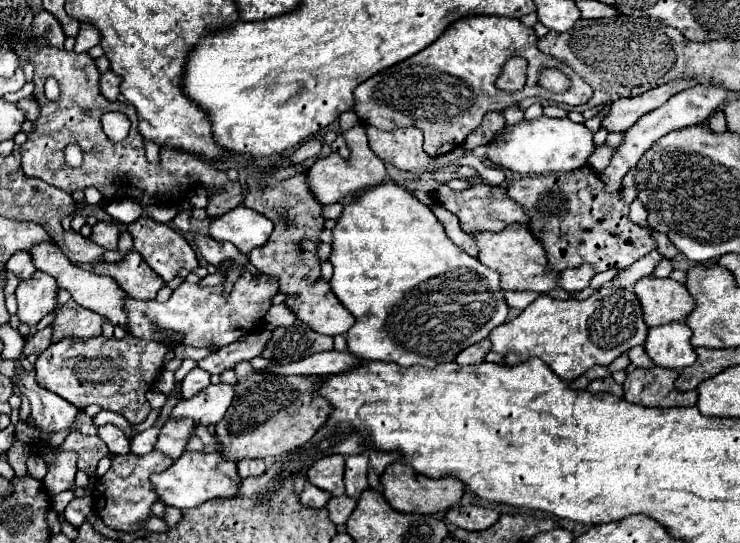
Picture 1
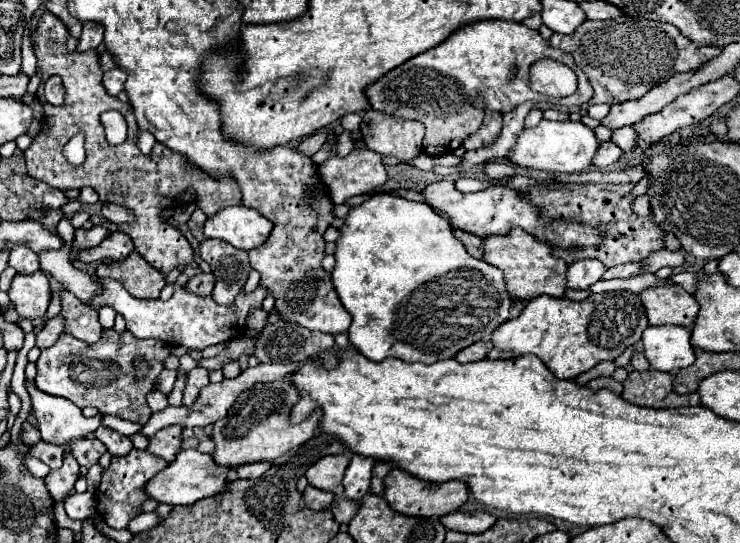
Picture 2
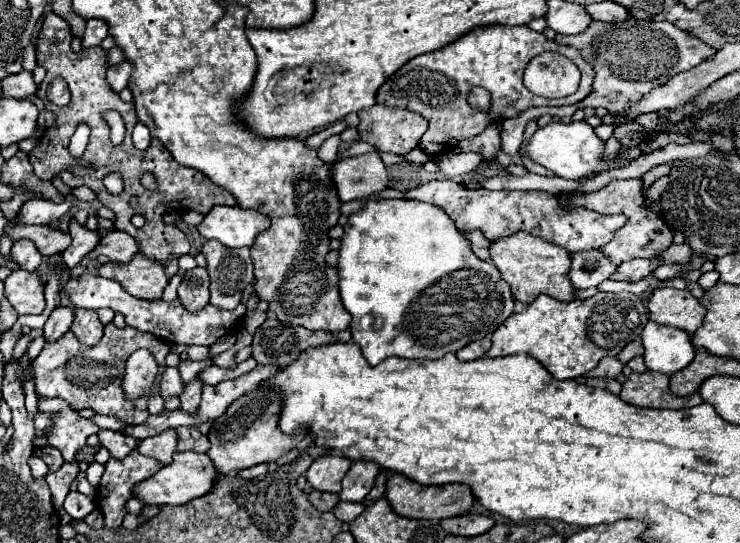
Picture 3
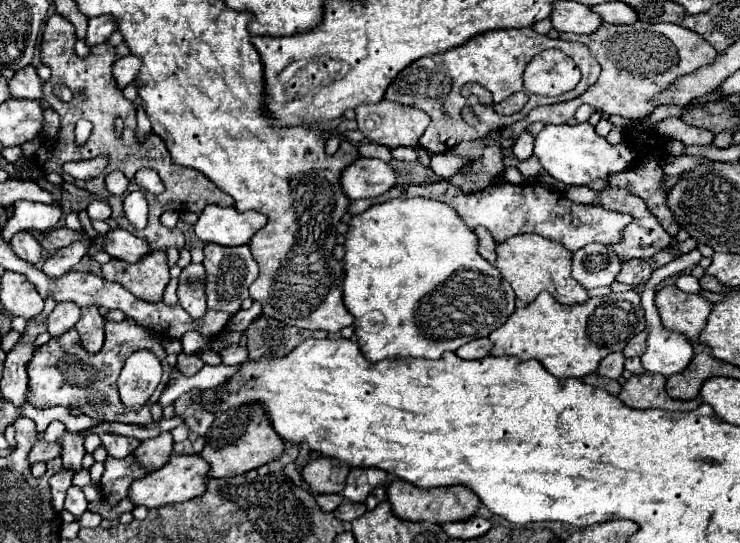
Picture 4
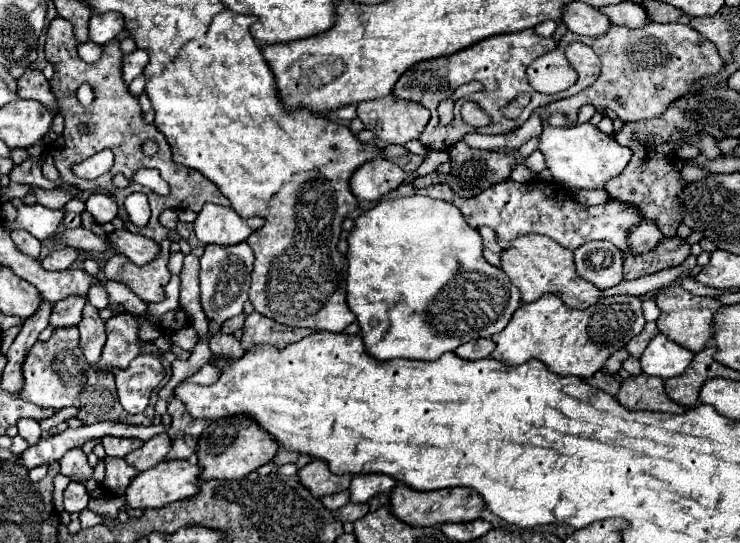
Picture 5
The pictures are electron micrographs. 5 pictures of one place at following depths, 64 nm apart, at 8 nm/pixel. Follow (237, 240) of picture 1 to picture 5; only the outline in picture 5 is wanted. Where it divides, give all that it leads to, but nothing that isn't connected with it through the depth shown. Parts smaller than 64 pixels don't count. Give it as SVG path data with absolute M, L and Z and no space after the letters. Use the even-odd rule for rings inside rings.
M204 204L198 218L194 220L194 232L202 244L232 246L244 242L252 234L252 230L256 231L264 223L265 220L261 217L250 217L244 220L232 208Z

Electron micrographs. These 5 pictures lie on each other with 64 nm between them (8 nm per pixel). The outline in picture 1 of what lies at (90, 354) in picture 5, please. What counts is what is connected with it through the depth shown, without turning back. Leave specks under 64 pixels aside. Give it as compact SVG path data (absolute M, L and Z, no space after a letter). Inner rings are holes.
M68 300L56 320L54 320L54 336L52 342L62 340L66 336L74 338L96 338L102 334L102 316L96 312L90 312L88 308L76 304L74 300Z

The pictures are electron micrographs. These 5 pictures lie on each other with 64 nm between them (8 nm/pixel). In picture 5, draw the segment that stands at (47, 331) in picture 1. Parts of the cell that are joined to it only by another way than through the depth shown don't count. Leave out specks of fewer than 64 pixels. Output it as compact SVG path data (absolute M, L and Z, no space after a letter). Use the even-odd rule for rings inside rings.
M68 296L60 302L54 304L50 324L54 328L66 328L66 326L76 326L82 320L82 308L86 306L88 300L84 296Z

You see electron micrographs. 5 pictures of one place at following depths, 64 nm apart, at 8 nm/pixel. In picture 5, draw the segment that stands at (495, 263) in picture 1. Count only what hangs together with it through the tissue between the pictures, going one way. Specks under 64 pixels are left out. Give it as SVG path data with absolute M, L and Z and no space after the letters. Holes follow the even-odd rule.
M528 234L520 236L512 242L508 250L502 252L502 266L504 272L508 272L508 278L512 284L520 288L522 302L536 302L542 294L550 292L562 298L562 302L570 308L584 310L592 304L596 304L602 296L602 290L596 288L594 284L588 284L588 280L576 276L576 266L574 266L574 256L570 250L562 248L550 238L538 236L538 234Z

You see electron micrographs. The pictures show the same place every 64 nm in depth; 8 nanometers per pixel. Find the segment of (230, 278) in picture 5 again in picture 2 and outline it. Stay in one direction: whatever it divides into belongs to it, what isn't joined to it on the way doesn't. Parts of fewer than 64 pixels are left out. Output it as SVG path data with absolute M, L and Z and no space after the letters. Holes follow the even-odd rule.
M210 238L200 244L200 256L210 264L216 278L212 300L216 298L216 304L232 306L252 270L248 252L234 248L224 240Z

